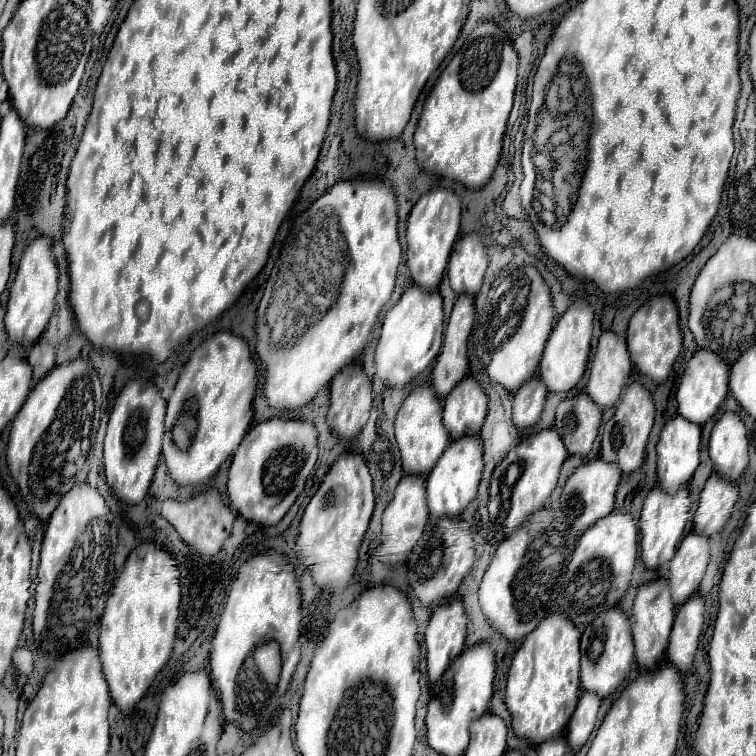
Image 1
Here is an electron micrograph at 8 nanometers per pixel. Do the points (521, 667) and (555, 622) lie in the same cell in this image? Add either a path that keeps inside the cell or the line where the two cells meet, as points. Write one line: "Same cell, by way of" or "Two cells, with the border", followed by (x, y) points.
Same cell, by way of (521, 665), (530, 642)

